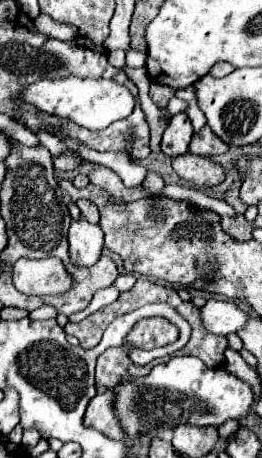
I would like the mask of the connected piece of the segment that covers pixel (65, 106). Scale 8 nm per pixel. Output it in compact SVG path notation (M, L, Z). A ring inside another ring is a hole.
M79 76L41 78L27 88L23 88L19 98L45 114L71 120L87 130L103 130L113 122L127 118L135 106L133 94L123 84L117 84L115 80L107 80L107 78L79 78ZM73 98L75 98L75 104L79 104L81 112L71 112Z

